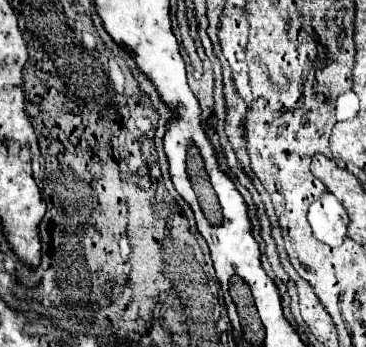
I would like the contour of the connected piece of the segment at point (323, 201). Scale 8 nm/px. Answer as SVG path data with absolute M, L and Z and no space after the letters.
M324 192L316 202L310 204L308 222L314 236L332 248L340 246L346 238L348 214L344 206L330 196L330 192Z

